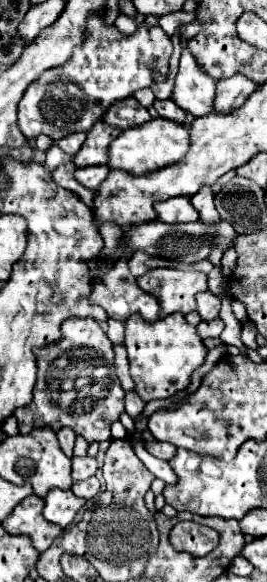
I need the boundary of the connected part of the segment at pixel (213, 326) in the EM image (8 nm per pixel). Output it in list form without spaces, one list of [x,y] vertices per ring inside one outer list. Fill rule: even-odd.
[[[217,317],[217,319],[209,321],[209,323],[201,321],[201,323],[197,325],[197,333],[201,335],[201,339],[205,339],[205,337],[219,337],[221,331],[223,331],[223,327],[225,327],[223,321]]]

